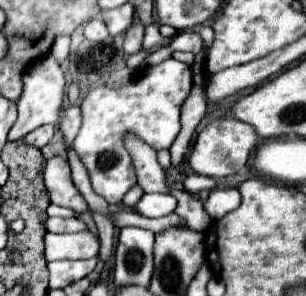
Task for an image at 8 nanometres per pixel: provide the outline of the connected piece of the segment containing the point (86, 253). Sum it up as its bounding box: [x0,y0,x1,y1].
[44,229,98,260]

